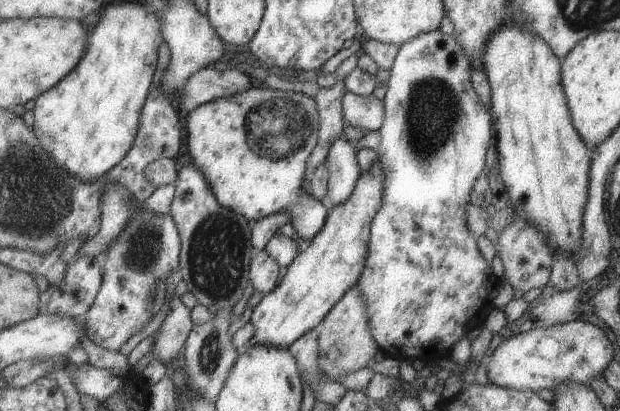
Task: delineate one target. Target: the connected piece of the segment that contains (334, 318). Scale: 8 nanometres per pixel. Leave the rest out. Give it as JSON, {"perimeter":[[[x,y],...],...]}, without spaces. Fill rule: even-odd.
{"perimeter":[[[358,285],[354,286],[326,314],[319,326],[318,365],[320,371],[330,380],[337,382],[340,377],[352,371],[368,367],[374,355],[378,353],[379,345],[372,337],[368,325],[366,304],[361,296]]]}

